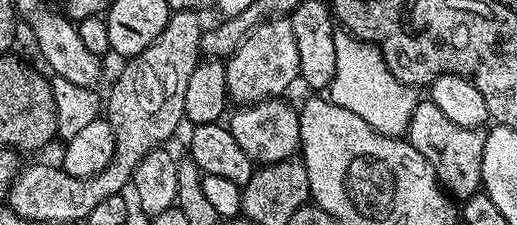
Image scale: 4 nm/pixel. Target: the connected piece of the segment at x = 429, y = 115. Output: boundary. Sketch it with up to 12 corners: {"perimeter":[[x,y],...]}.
{"perimeter":[[419,101],[405,138],[452,200],[482,188],[485,134]]}

